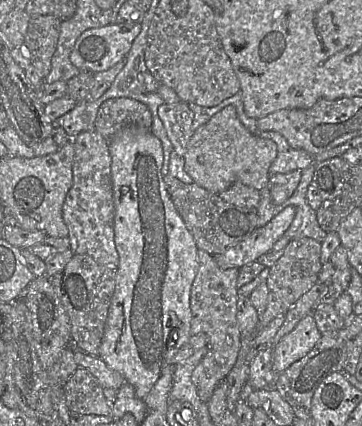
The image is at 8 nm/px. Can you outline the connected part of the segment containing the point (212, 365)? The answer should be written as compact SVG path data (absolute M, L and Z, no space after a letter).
M200 249L199 261L200 267L191 288L191 333L193 335L205 334L207 336L208 343L206 346L208 347L208 352L193 371L192 380L200 399L207 403L215 388L226 378L235 365L241 347L242 334L237 321L237 301L239 297L237 280L239 276L239 269L220 268L213 255Z

